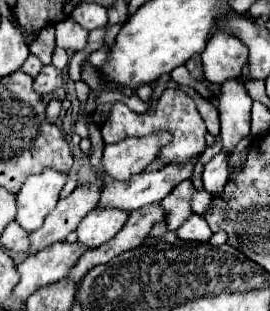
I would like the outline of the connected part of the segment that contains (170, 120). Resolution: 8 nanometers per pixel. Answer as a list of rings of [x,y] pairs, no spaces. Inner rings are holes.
[[[167,88],[163,92],[163,96],[159,98],[157,106],[151,108],[149,112],[145,112],[145,114],[135,114],[125,104],[115,102],[107,122],[101,126],[101,134],[103,134],[105,144],[115,144],[115,142],[119,142],[119,140],[123,140],[127,136],[147,136],[147,134],[151,134],[155,130],[171,130],[173,132],[171,144],[167,144],[161,150],[161,154],[157,156],[163,162],[169,162],[169,160],[177,160],[177,162],[191,160],[191,158],[197,158],[205,150],[205,134],[207,134],[205,122],[201,120],[199,112],[195,108],[195,102],[181,90]]]

